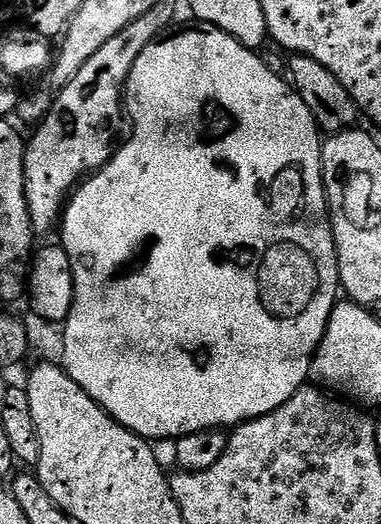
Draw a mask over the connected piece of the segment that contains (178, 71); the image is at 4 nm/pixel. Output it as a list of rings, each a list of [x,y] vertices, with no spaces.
[[[189,22],[186,28],[176,28],[174,27],[168,34],[162,34],[157,39],[152,40],[143,50],[143,54],[139,54],[139,58],[135,58],[135,66],[129,75],[129,87],[127,89],[128,103],[133,103],[133,133],[130,134],[126,144],[124,141],[118,147],[117,151],[113,153],[113,157],[109,159],[108,164],[100,172],[92,173],[70,195],[63,209],[63,219],[59,225],[59,233],[61,232],[59,244],[65,249],[67,258],[71,258],[71,270],[75,278],[71,314],[63,322],[66,338],[66,350],[63,359],[64,370],[104,412],[116,418],[127,430],[131,430],[135,435],[150,442],[158,442],[157,440],[173,442],[178,436],[195,434],[208,428],[232,430],[239,424],[248,424],[250,420],[271,414],[271,410],[283,406],[283,402],[287,402],[287,398],[291,398],[298,390],[306,387],[308,380],[305,379],[309,376],[309,367],[312,366],[313,360],[315,361],[317,348],[321,345],[321,339],[327,330],[327,322],[331,318],[333,308],[339,302],[339,289],[341,288],[333,224],[329,220],[329,200],[325,196],[325,179],[321,173],[323,136],[318,129],[315,118],[311,118],[311,110],[307,110],[307,102],[303,102],[303,98],[293,89],[292,83],[284,75],[281,77],[263,57],[257,56],[261,54],[258,54],[254,49],[243,46],[235,38],[231,38],[231,34],[227,34],[210,24],[200,22]]]

